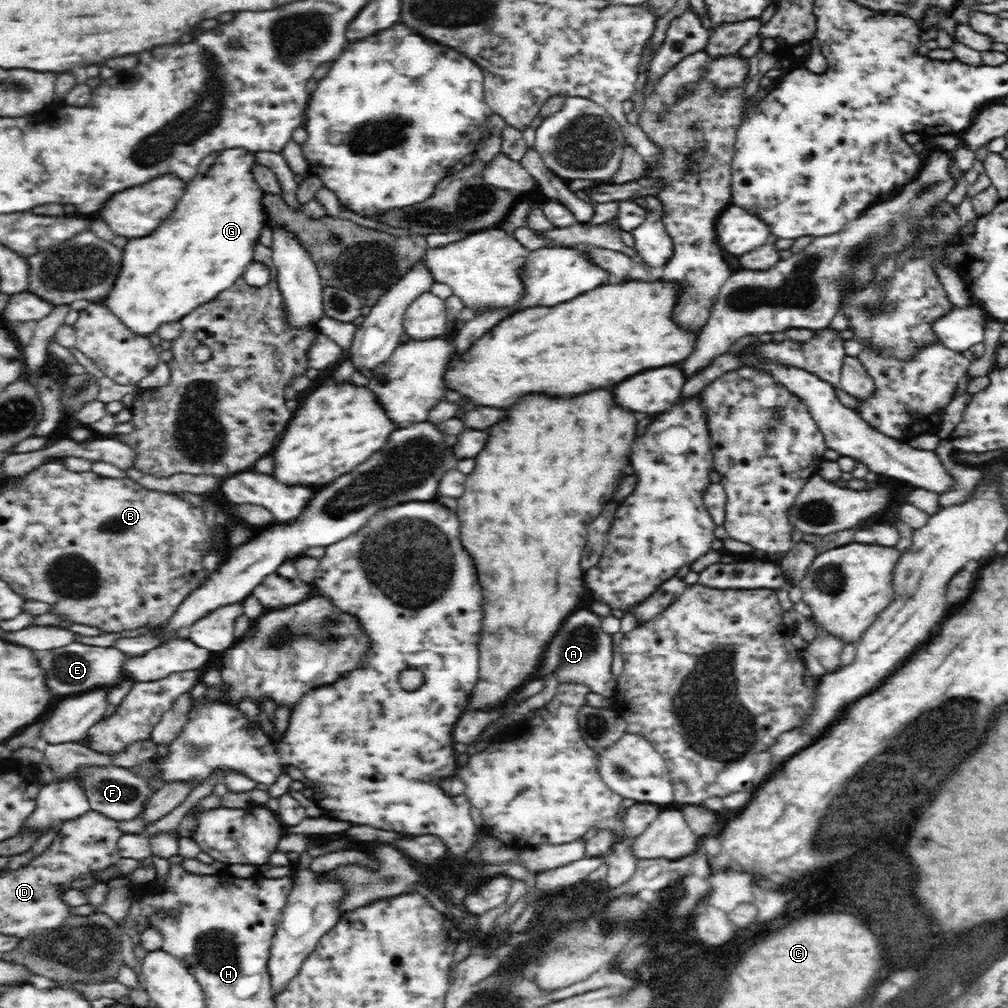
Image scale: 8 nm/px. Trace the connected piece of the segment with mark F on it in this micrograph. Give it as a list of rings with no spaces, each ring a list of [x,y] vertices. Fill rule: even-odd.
[[[45,762],[48,771],[52,771],[55,779],[76,781],[80,785],[80,790],[84,791],[86,799],[90,803],[92,811],[105,814],[108,818],[117,821],[129,821],[136,819],[143,810],[142,802],[150,794],[151,790],[145,778],[127,768],[112,764],[80,764],[74,770],[60,772],[51,762]]]

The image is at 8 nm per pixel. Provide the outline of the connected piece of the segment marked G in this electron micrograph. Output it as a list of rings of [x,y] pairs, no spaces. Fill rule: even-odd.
[[[228,148],[220,151],[218,158],[212,154],[212,164],[200,164],[198,176],[186,184],[186,194],[172,212],[172,218],[168,218],[168,222],[164,222],[156,234],[130,240],[122,250],[122,268],[99,304],[104,305],[108,313],[112,313],[133,336],[156,336],[162,325],[178,322],[232,286],[252,263],[260,229],[268,222],[266,212],[260,204],[262,190],[253,182],[250,173],[250,164],[255,160],[253,153],[245,149]]]

